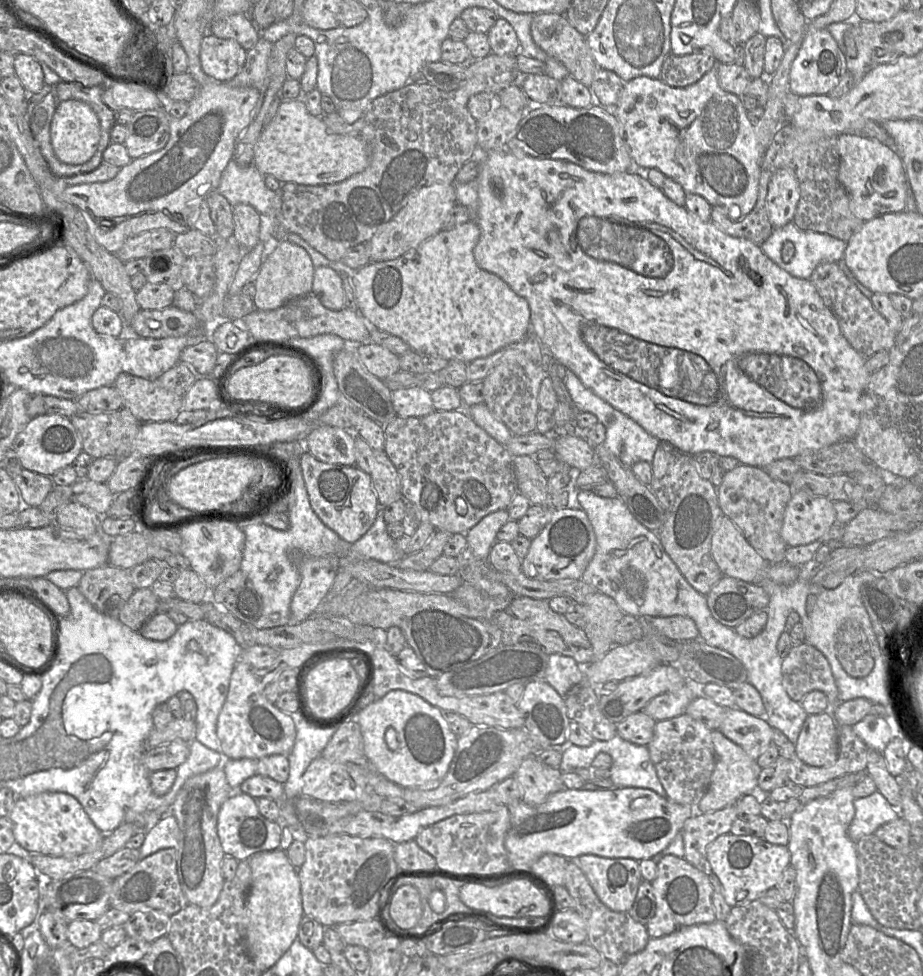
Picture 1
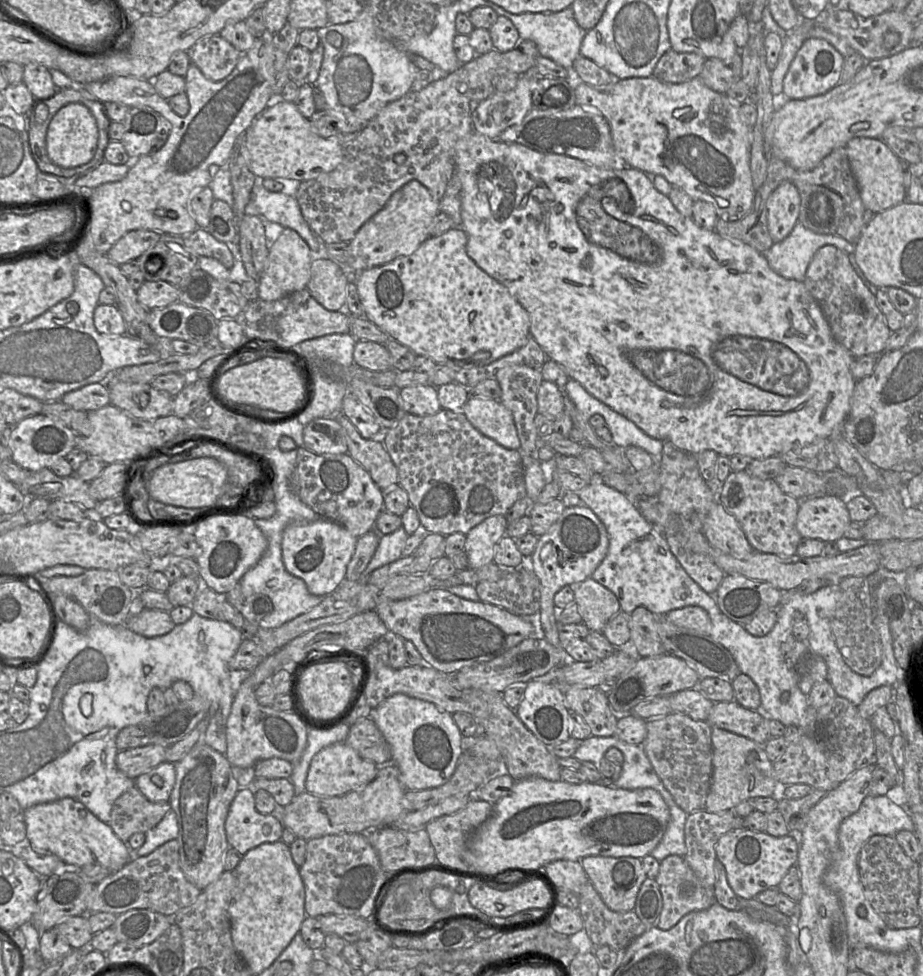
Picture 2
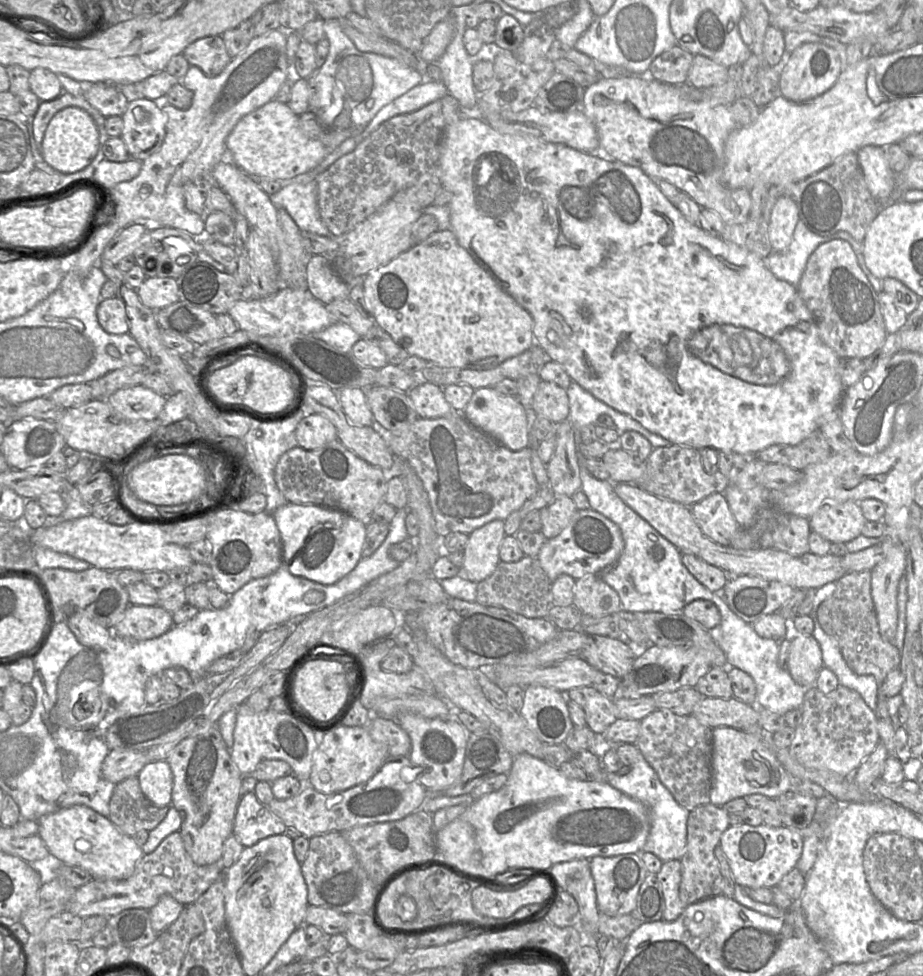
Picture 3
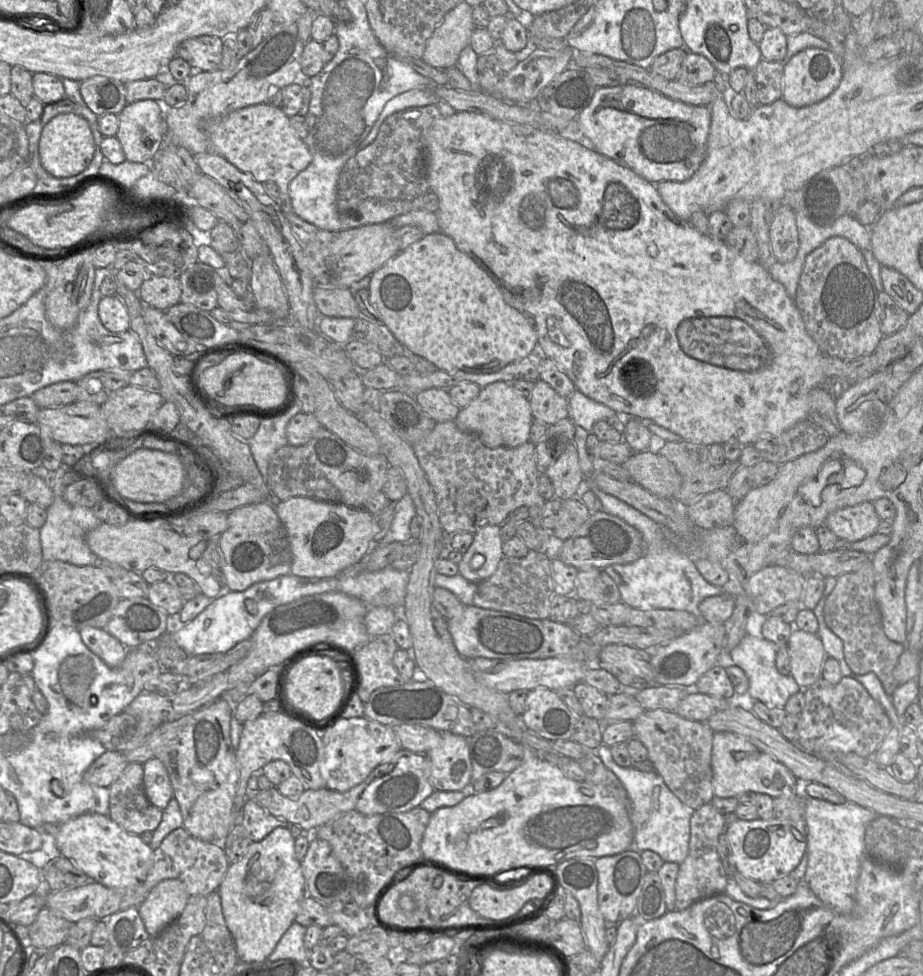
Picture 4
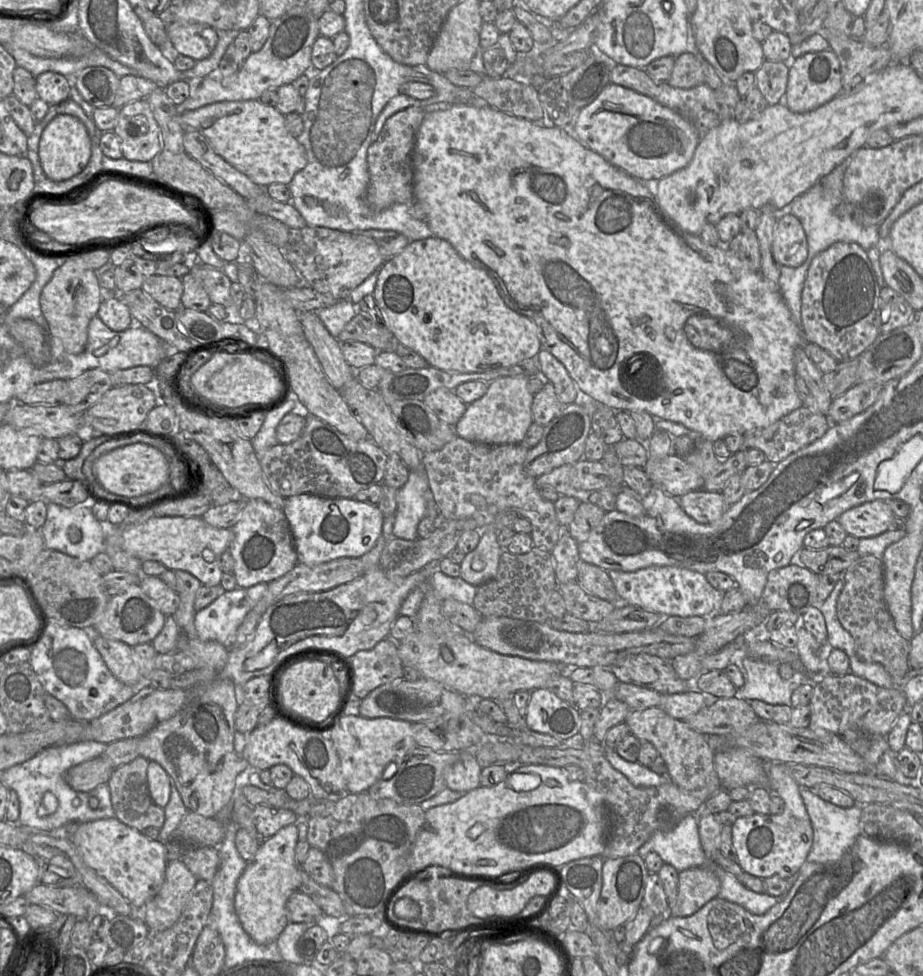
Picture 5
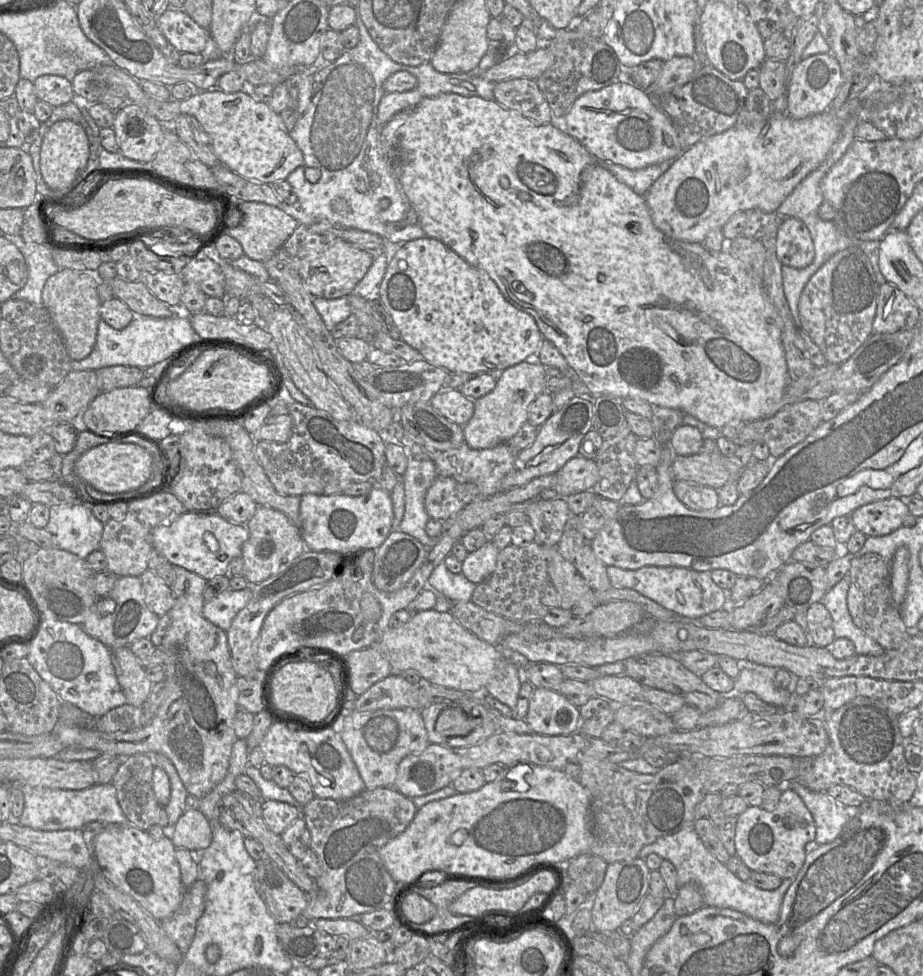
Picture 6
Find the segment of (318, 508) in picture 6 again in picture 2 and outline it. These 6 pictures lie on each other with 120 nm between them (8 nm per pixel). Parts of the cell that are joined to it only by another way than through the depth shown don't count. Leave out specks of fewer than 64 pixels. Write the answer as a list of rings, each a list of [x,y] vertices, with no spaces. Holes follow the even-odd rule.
[[[320,518],[310,523],[291,523],[283,533],[282,558],[286,570],[302,579],[316,596],[333,593],[346,579],[347,566],[358,538],[338,523]]]

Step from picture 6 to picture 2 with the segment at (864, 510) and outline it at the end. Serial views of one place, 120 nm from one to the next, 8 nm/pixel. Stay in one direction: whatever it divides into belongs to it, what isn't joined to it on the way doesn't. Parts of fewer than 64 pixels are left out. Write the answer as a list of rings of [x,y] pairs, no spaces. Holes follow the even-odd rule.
[[[839,495],[814,496],[800,501],[796,528],[802,538],[837,541],[851,523],[846,498]]]

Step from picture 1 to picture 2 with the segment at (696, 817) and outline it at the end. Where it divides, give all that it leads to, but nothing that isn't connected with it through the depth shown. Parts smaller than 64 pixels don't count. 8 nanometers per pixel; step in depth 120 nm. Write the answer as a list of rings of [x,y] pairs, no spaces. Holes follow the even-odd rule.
[[[705,809],[690,813],[686,818],[684,859],[706,888],[714,888],[715,847],[719,838],[733,829],[734,818],[730,810],[710,813]]]

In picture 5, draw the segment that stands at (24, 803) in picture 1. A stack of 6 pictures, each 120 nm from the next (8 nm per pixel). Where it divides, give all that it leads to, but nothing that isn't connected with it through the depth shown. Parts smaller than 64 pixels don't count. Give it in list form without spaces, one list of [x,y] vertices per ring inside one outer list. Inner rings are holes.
[[[116,817],[81,823],[70,840],[85,864],[106,879],[137,910],[142,911],[164,882],[167,865],[165,843],[149,839]]]

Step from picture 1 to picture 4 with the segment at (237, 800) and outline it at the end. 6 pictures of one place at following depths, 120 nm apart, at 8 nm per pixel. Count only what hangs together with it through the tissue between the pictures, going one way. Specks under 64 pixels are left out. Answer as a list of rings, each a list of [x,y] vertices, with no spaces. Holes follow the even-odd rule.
[[[248,798],[243,806],[239,822],[246,830],[252,842],[259,842],[270,834],[275,828],[288,828],[290,823],[282,821],[266,809]]]

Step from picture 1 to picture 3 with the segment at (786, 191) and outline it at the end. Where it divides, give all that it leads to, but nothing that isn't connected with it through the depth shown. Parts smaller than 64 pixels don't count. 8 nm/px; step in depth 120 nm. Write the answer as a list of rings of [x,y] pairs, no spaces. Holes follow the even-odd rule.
[[[787,196],[779,197],[772,208],[768,226],[773,252],[787,249],[798,220],[798,208],[795,202]]]

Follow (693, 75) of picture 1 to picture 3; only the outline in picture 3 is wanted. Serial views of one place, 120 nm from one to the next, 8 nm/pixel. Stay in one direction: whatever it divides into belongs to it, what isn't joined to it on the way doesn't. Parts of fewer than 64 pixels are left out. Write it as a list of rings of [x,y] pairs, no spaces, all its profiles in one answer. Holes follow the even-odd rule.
[[[678,45],[659,55],[650,65],[648,76],[666,84],[687,83],[687,75],[694,55]]]

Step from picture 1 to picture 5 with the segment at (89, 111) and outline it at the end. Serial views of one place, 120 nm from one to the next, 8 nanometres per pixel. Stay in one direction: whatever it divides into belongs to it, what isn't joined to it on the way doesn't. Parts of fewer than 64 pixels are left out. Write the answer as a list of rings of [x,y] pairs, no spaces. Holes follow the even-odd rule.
[[[56,115],[42,132],[38,154],[41,167],[50,180],[61,182],[74,177],[86,167],[91,157],[91,140],[86,126],[75,116]]]

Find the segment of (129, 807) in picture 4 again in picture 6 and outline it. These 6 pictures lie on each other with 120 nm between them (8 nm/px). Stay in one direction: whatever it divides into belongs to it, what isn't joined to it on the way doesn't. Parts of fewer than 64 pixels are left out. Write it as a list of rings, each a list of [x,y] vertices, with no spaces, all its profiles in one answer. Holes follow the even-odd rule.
[[[135,754],[128,758],[123,758],[111,781],[116,789],[118,803],[128,822],[144,831],[147,831],[153,825],[161,827],[168,825],[168,815],[165,808],[158,803],[153,791],[154,767],[149,755]]]

